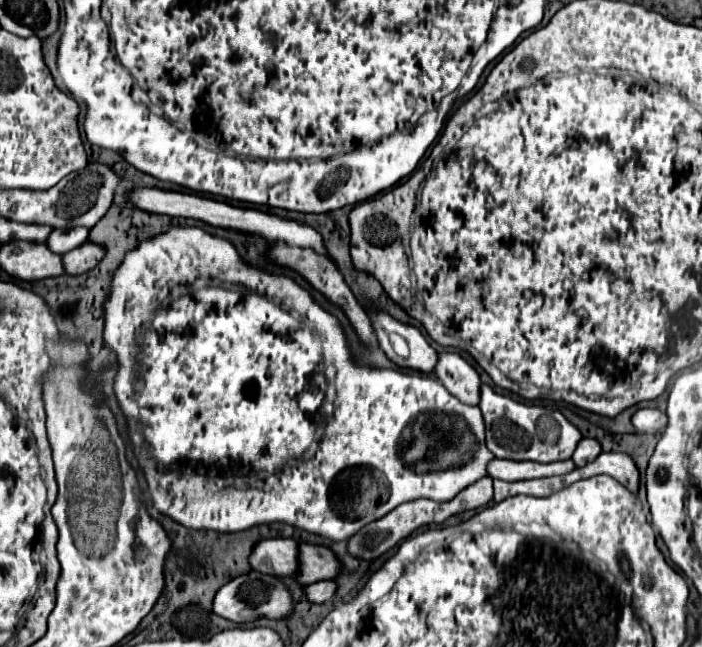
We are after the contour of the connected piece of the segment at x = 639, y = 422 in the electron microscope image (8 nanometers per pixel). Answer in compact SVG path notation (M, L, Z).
M639 409L631 417L631 423L637 433L657 433L657 431L665 429L667 415L661 413L659 409Z

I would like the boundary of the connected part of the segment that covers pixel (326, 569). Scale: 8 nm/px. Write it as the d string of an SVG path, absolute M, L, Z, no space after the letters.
M301 543L299 545L299 569L295 579L301 585L311 585L323 579L335 579L339 573L339 561L327 547Z

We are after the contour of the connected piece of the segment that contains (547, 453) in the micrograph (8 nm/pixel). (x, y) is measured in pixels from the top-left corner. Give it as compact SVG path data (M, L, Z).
M481 385L479 409L485 419L485 445L499 459L515 461L539 461L551 463L569 459L581 439L581 433L559 411L551 411L543 405L527 405L513 397L493 391L489 385Z

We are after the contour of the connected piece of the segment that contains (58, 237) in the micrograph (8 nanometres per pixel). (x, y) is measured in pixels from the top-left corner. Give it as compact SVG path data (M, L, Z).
M55 229L51 231L51 235L47 237L47 247L57 253L57 255L63 255L71 249L75 249L77 245L83 245L87 241L87 235L89 235L89 229Z

